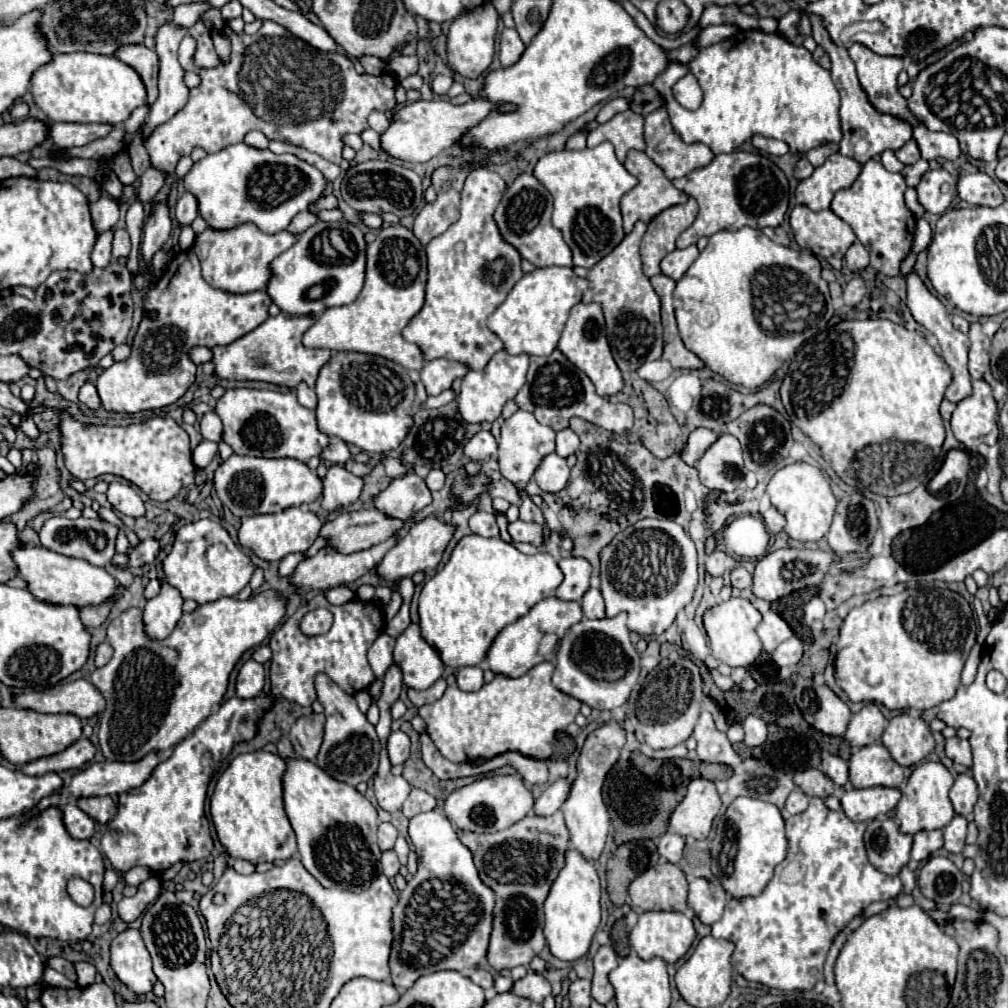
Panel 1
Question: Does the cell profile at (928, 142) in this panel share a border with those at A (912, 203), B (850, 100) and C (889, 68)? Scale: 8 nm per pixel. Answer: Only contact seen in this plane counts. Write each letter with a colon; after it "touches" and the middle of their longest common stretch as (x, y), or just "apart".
A: apart
B: touches (911, 129)
C: touches (914, 124)

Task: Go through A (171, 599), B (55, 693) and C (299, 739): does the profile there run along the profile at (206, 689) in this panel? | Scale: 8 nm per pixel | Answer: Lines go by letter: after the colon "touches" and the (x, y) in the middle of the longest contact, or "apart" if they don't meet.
A: touches (157, 639)
B: touches (101, 694)
C: apart

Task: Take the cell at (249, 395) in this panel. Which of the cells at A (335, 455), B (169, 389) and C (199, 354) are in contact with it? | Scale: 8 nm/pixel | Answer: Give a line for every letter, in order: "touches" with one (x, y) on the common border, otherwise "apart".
A: touches (326, 446)
B: apart
C: apart

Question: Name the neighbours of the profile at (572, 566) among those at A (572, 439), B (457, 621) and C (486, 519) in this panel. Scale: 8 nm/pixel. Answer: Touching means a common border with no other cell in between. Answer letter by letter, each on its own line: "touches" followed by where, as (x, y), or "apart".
A: apart
B: touches (562, 576)
C: apart

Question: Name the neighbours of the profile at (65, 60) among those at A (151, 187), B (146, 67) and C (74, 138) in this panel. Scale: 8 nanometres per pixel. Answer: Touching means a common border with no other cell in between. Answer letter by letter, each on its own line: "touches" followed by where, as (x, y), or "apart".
A: apart
B: touches (135, 72)
C: touches (76, 122)

